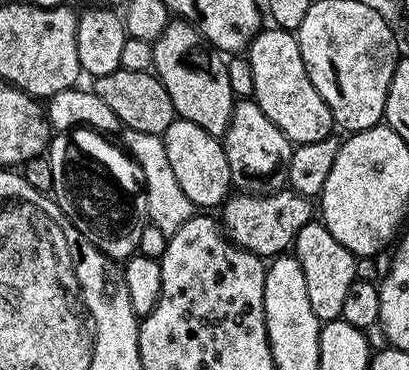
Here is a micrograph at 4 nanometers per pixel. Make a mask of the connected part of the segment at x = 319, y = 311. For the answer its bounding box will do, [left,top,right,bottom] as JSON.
[291,220,357,324]

